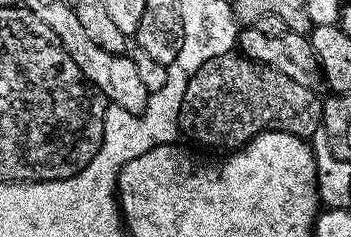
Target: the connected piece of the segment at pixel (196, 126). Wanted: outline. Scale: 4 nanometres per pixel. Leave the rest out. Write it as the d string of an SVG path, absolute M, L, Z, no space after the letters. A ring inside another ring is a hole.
M233 50L218 58L210 58L197 70L186 86L186 94L182 94L182 106L178 114L179 131L184 132L192 140L200 144L213 144L223 150L235 150L244 147L260 132L289 132L295 136L310 138L322 127L324 119L324 100L321 93L310 90L294 82L294 78L286 78L286 74L278 74L265 64L259 64L240 55Z

